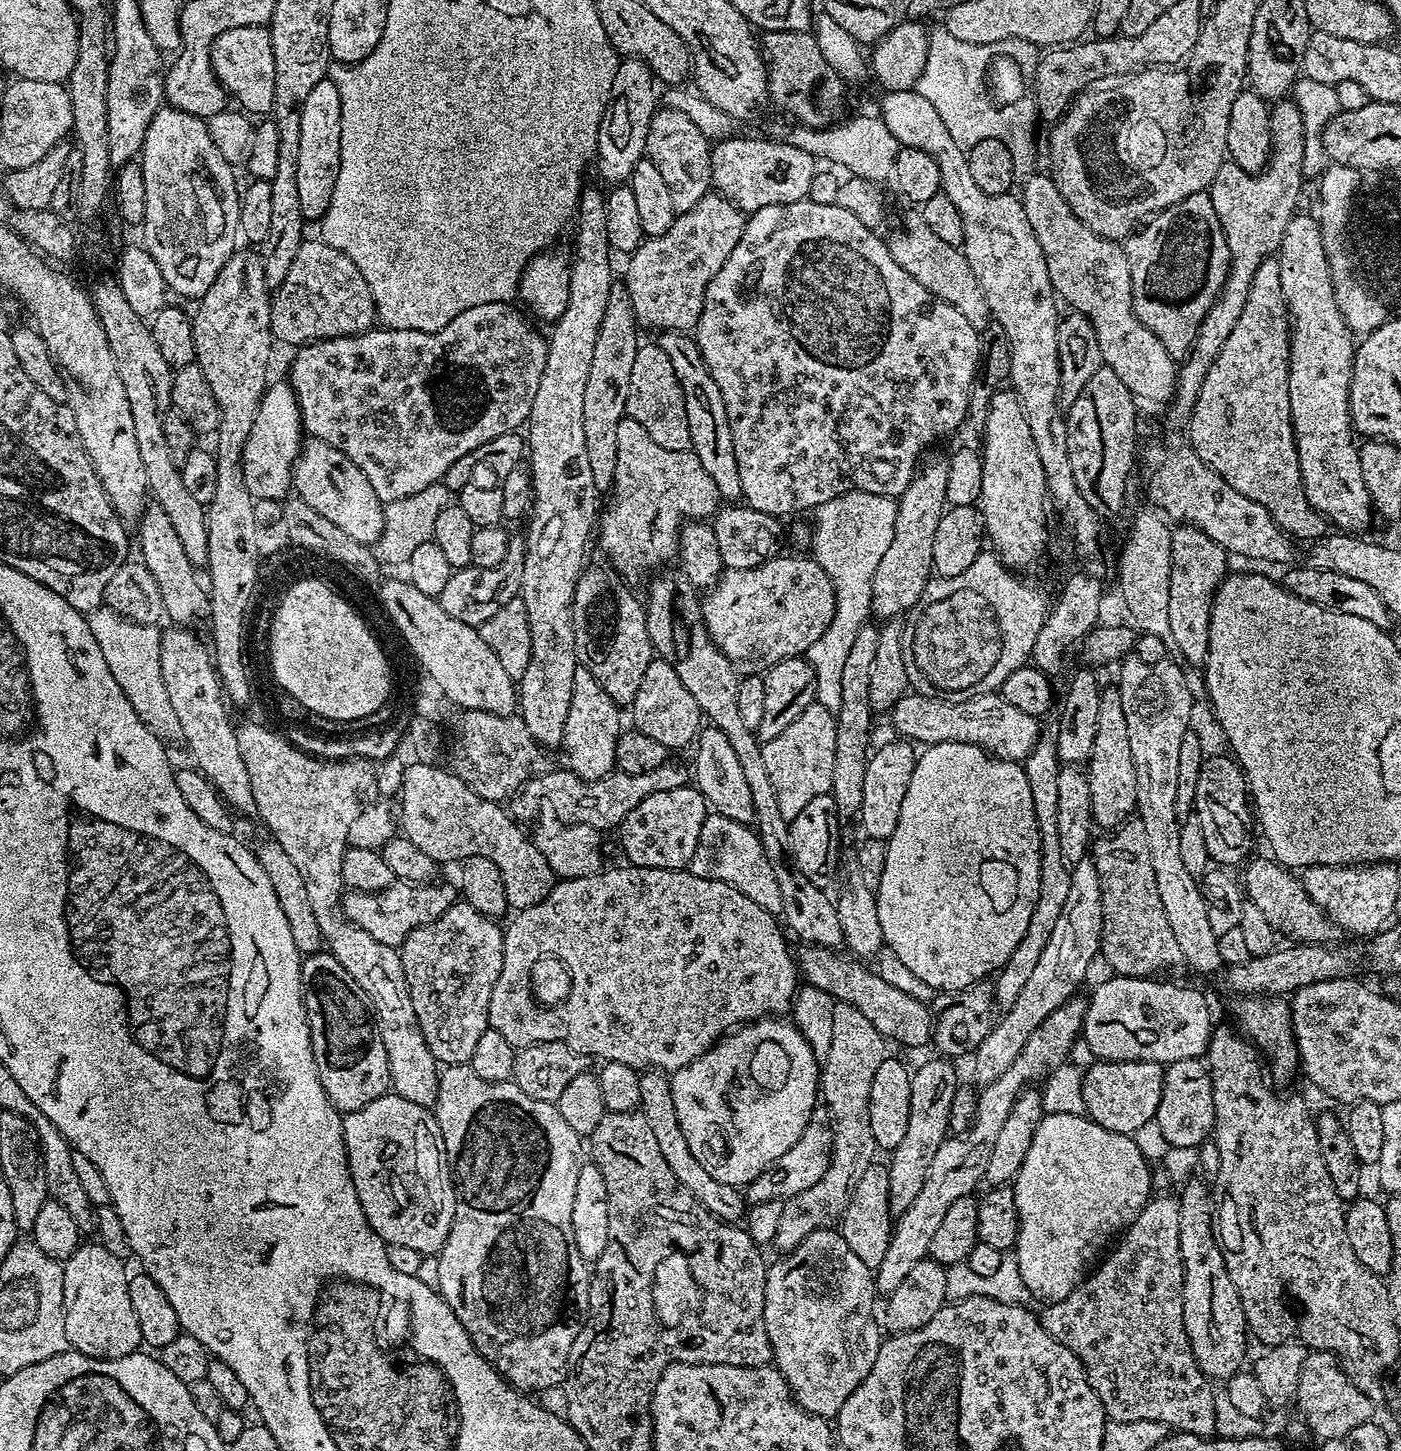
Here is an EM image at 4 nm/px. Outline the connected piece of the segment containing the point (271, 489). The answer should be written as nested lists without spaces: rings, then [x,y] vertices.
[[[287,382],[269,383],[256,415],[250,438],[244,447],[244,477],[246,490],[260,502],[263,500],[283,501],[289,495],[294,484],[294,469],[300,458],[302,447],[302,425],[300,407]]]

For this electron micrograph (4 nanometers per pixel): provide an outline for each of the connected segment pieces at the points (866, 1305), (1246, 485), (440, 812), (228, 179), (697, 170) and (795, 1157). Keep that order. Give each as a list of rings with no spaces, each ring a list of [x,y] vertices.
[[[831,1227],[814,1230],[793,1252],[781,1255],[778,1260],[780,1261],[776,1265],[773,1263],[769,1267],[766,1278],[766,1298],[764,1299],[764,1321],[766,1322],[766,1334],[770,1338],[774,1366],[786,1378],[788,1388],[792,1391],[792,1398],[797,1404],[815,1416],[834,1418],[842,1410],[842,1402],[846,1402],[846,1398],[850,1398],[850,1394],[854,1394],[854,1390],[860,1385],[862,1378],[866,1378],[866,1374],[870,1374],[870,1366],[874,1366],[874,1358],[878,1358],[878,1350],[882,1343],[882,1335],[880,1336],[882,1324],[878,1319],[876,1308],[878,1293],[873,1269],[868,1268],[866,1262],[862,1262],[854,1254],[854,1250],[850,1250],[850,1246],[846,1246],[846,1238],[842,1238],[839,1231],[833,1230]]]
[[[1269,258],[1258,268],[1254,286],[1250,288],[1250,298],[1246,298],[1246,306],[1242,306],[1242,314],[1234,331],[1230,333],[1230,338],[1226,338],[1214,366],[1210,366],[1206,382],[1202,382],[1202,390],[1192,417],[1188,419],[1186,431],[1192,439],[1191,451],[1196,452],[1198,458],[1209,464],[1229,486],[1238,490],[1238,494],[1246,494],[1250,502],[1266,506],[1278,527],[1297,541],[1315,542],[1329,531],[1330,524],[1310,506],[1302,486],[1290,410],[1288,359],[1291,341],[1288,306],[1282,294],[1280,261]]]
[[[411,761],[404,767],[398,800],[400,800],[401,810],[398,812],[398,822],[401,833],[408,841],[413,842],[418,850],[429,855],[437,864],[452,861],[455,863],[466,857],[490,859],[502,875],[507,902],[511,909],[519,910],[536,905],[548,896],[556,883],[553,868],[547,862],[545,855],[538,850],[535,841],[530,838],[528,840],[520,830],[521,825],[505,809],[503,811],[499,803],[474,794],[454,772],[447,769],[444,771],[436,764]]]
[[[161,106],[154,114],[146,130],[144,150],[138,163],[146,178],[143,247],[147,248],[154,262],[158,262],[158,270],[162,270],[162,278],[173,293],[193,298],[202,297],[206,290],[210,290],[210,286],[214,286],[218,270],[226,266],[226,262],[238,248],[236,240],[238,241],[240,230],[241,189],[238,184],[236,188],[233,165],[228,164],[226,158],[218,154],[218,146],[210,142],[210,132],[203,119],[169,106]]]
[[[657,107],[649,124],[649,134],[646,135],[645,153],[647,159],[658,166],[678,214],[694,210],[694,206],[698,206],[698,202],[702,202],[702,198],[712,188],[710,139],[680,110]]]
[[[817,1106],[810,1114],[810,1122],[806,1122],[806,1130],[802,1130],[802,1138],[798,1138],[798,1142],[794,1142],[794,1146],[790,1146],[790,1150],[786,1150],[782,1158],[766,1166],[766,1170],[762,1170],[758,1178],[754,1178],[746,1185],[747,1203],[753,1206],[775,1200],[788,1201],[802,1194],[802,1190],[810,1190],[810,1186],[814,1186],[814,1182],[818,1182],[818,1178],[826,1174],[833,1150],[832,1116],[827,1107]]]

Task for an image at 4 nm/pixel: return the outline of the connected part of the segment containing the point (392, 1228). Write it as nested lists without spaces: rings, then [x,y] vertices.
[[[389,1094],[374,1098],[374,1102],[362,1106],[357,1112],[347,1113],[343,1121],[350,1178],[354,1182],[358,1202],[362,1202],[368,1225],[384,1239],[385,1244],[407,1246],[410,1250],[418,1250],[418,1254],[425,1258],[435,1257],[450,1234],[456,1205],[456,1190],[452,1187],[452,1173],[446,1170],[446,1160],[442,1155],[435,1111],[418,1106],[418,1102],[406,1102],[406,1098]]]

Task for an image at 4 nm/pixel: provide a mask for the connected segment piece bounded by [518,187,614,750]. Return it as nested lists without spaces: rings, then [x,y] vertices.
[[[585,187],[580,194],[580,203],[578,205],[578,211],[574,217],[574,228],[576,224],[576,241],[572,244],[572,258],[570,257],[570,267],[568,269],[569,274],[569,300],[566,302],[565,312],[558,317],[554,323],[551,325],[552,336],[547,337],[548,342],[548,353],[546,354],[546,370],[542,370],[542,382],[538,382],[538,394],[534,394],[534,406],[530,410],[528,415],[528,423],[526,425],[526,456],[530,461],[532,459],[532,464],[530,463],[530,471],[532,474],[532,509],[526,517],[526,525],[528,524],[528,533],[522,536],[524,541],[524,565],[522,566],[522,578],[520,579],[520,595],[518,599],[524,603],[526,606],[526,622],[530,622],[530,662],[526,662],[526,674],[522,674],[522,678],[518,682],[518,714],[526,722],[526,730],[530,732],[533,738],[540,743],[541,748],[545,750],[553,750],[552,748],[559,749],[564,743],[564,731],[566,730],[566,714],[570,714],[570,698],[572,697],[572,683],[574,682],[574,674],[577,670],[576,663],[576,651],[574,650],[574,626],[572,625],[572,599],[574,598],[574,590],[576,589],[576,583],[580,577],[582,569],[585,567],[586,561],[584,561],[584,551],[588,548],[588,535],[593,535],[594,529],[598,524],[598,508],[596,512],[596,499],[598,499],[598,493],[596,487],[594,486],[594,474],[590,470],[590,461],[588,461],[586,455],[586,430],[582,430],[582,394],[586,394],[586,374],[590,374],[590,361],[594,358],[594,342],[598,342],[598,330],[600,329],[600,323],[602,318],[606,314],[606,302],[610,298],[610,290],[614,287],[614,280],[612,280],[612,259],[614,259],[614,253],[610,247],[610,238],[606,238],[606,210],[607,210],[608,197],[602,191],[599,192],[596,188]]]

